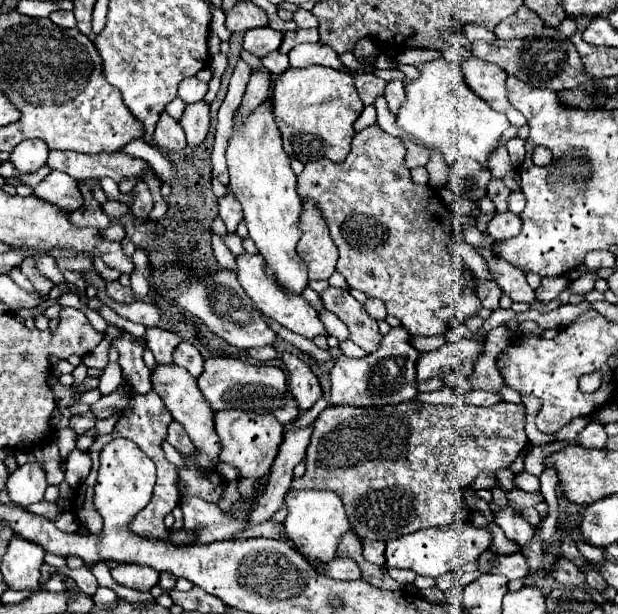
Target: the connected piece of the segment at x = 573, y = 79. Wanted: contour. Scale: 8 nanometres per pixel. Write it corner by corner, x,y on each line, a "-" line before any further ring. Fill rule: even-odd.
544,26
542,32
544,34
526,38
526,40
494,40
494,42
474,40
472,54
478,60
500,66
510,76
518,76
532,88
546,88
546,90
558,92
564,88
576,88
580,84
584,84
584,80
590,80
588,76
582,74
580,56
576,52
574,44
556,28

